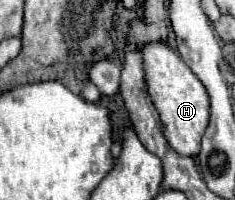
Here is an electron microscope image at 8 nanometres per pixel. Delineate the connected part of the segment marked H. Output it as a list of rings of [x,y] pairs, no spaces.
[[[150,43],[144,47],[144,71],[150,99],[160,113],[162,133],[168,145],[186,157],[196,157],[200,153],[200,141],[210,119],[210,99],[206,87],[192,73],[192,69],[172,51],[166,43]]]

